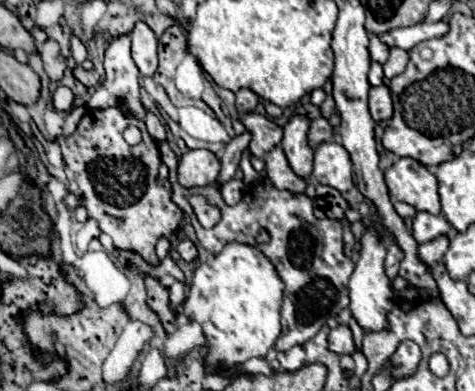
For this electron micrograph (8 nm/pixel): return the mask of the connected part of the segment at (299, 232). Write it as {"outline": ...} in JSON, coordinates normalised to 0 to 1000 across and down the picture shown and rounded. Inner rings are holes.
{"outline":[[[343,363],[335,373],[335,384],[339,384],[343,414],[356,425],[356,460],[364,471],[364,512],[389,547],[398,547],[423,629],[432,639],[440,639],[444,650],[457,650],[482,619],[524,624],[524,629],[545,634],[566,660],[566,670],[579,680],[587,711],[600,726],[596,783],[592,783],[596,849],[579,875],[583,900],[604,900],[617,885],[638,885],[676,844],[676,834],[684,829],[688,813],[705,813],[722,788],[735,783],[731,726],[743,701],[743,665],[731,660],[722,645],[718,573],[709,563],[697,563],[697,609],[684,604],[680,568],[659,552],[655,512],[642,496],[613,496],[604,486],[583,486],[562,455],[541,465],[537,476],[528,476],[516,491],[516,501],[507,506],[507,517],[499,517],[495,527],[478,527],[465,512],[461,486],[453,486],[448,476],[419,481],[419,486],[415,481],[389,486],[373,471],[373,404],[368,404],[364,384],[356,379],[352,363]],[[406,496],[432,501],[440,522],[448,522],[465,537],[465,563],[444,588],[432,588],[415,568],[406,532],[398,527],[398,501],[406,501]],[[549,583],[558,583],[566,593],[566,604],[571,604],[566,624],[537,619],[537,604]]]}

